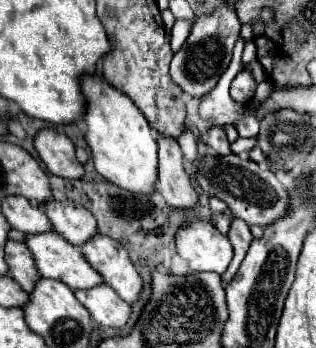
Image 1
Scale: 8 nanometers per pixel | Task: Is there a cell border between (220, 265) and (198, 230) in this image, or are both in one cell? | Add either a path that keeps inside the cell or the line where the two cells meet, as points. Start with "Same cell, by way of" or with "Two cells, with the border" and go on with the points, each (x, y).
Same cell, by way of (211, 248)

